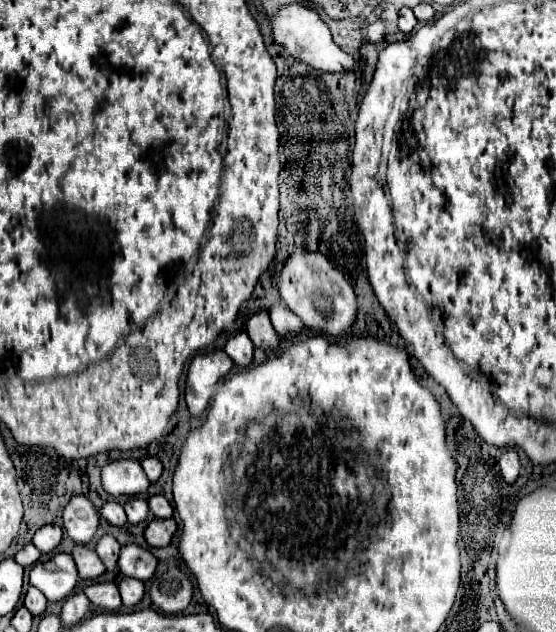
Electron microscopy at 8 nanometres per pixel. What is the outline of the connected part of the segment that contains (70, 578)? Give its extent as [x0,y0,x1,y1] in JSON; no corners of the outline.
[30,554,78,602]

